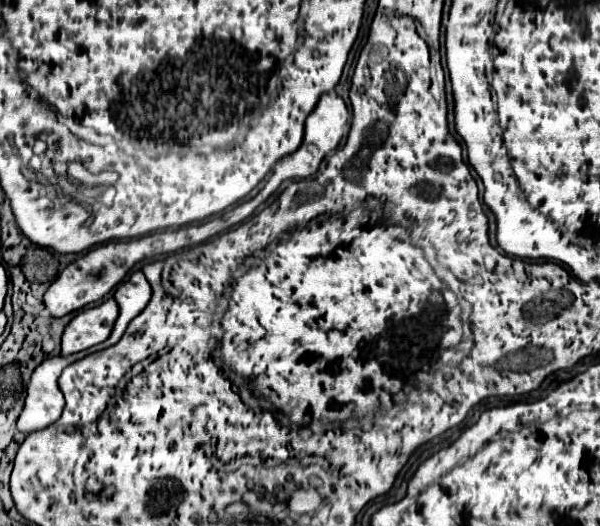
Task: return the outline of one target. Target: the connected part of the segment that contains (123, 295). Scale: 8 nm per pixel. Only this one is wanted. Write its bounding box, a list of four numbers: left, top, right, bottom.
[94,271,152,351]

